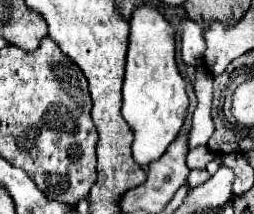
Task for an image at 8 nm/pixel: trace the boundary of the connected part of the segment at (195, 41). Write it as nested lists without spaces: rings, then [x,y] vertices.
[[[180,18],[180,30],[182,30],[182,50],[184,50],[184,62],[198,66],[202,64],[202,52],[204,52],[204,40],[202,40],[202,28],[190,18]]]

